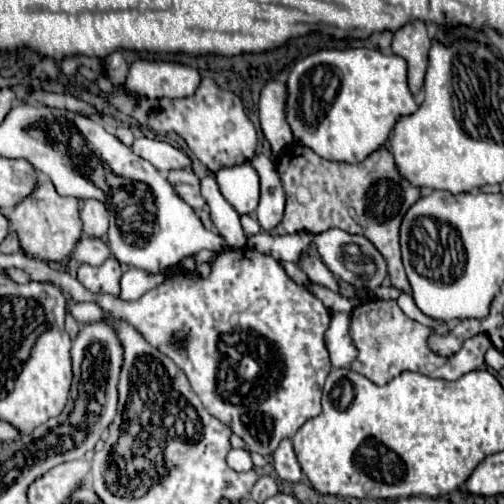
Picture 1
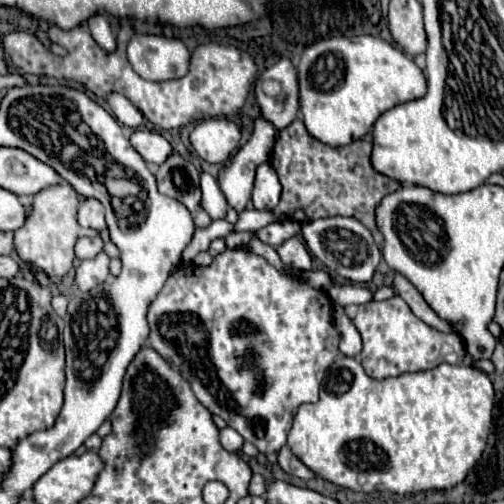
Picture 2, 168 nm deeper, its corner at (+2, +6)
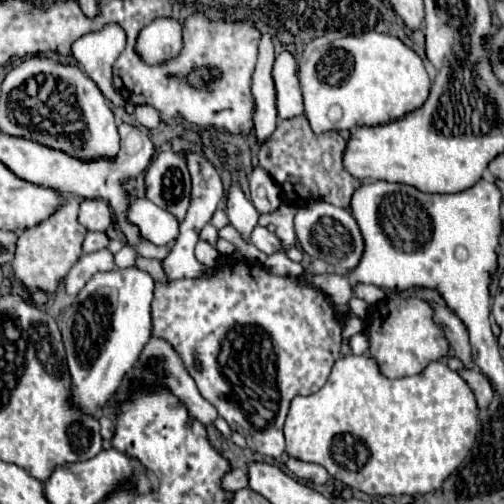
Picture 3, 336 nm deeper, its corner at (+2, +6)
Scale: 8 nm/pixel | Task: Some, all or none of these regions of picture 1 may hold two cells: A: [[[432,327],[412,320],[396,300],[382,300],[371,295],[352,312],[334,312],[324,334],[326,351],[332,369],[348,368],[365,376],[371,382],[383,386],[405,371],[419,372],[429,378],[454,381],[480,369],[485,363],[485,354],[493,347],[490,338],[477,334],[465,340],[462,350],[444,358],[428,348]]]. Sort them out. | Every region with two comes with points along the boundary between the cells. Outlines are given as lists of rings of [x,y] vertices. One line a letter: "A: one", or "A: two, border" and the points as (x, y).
A: two, border (350, 313), (349, 334), (356, 350), (356, 355), (350, 366)

